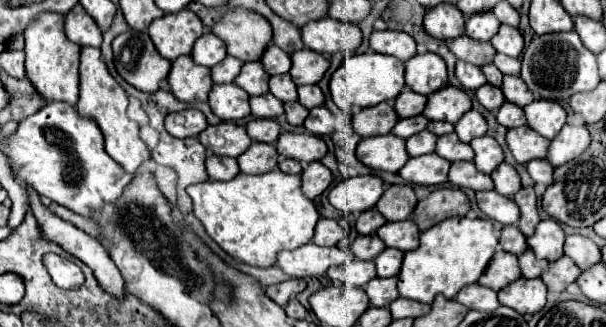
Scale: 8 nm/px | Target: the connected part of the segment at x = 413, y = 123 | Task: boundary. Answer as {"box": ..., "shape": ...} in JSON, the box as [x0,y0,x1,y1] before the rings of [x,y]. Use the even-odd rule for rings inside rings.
{"box":[393,114,429,140],"shape":[[[423,114],[413,116],[413,118],[403,118],[403,120],[399,120],[399,122],[395,124],[393,134],[395,134],[395,136],[399,136],[399,138],[405,138],[405,140],[407,140],[409,136],[413,136],[413,134],[417,134],[417,132],[425,130],[427,122],[429,122],[429,120],[427,120]]]}

